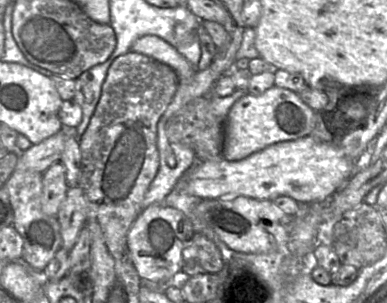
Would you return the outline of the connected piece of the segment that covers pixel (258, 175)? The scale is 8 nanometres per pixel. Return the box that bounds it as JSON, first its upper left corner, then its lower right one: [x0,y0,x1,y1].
[187,136,355,205]

